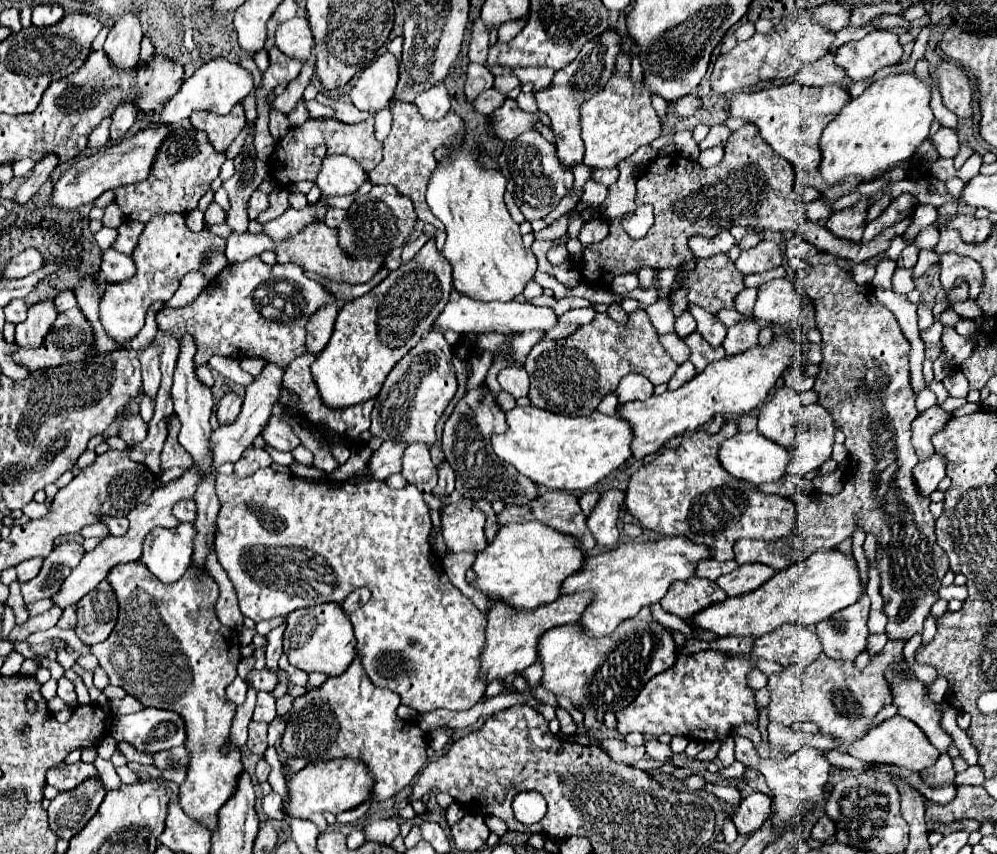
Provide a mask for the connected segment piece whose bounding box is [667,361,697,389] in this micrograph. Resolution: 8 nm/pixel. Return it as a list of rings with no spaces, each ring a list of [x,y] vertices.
[[[687,361],[685,365],[679,365],[679,367],[677,367],[677,371],[673,373],[673,377],[671,377],[671,381],[667,383],[667,387],[669,387],[669,389],[677,389],[677,387],[681,387],[683,383],[691,381],[695,375],[697,375],[697,373],[695,373],[693,363]]]

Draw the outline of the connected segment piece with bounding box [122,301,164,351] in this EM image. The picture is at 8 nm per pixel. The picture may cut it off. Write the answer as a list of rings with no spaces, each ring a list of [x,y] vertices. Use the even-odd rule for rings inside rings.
[[[156,301],[149,307],[144,327],[132,340],[124,343],[122,348],[135,349],[139,351],[150,345],[158,331],[158,327],[155,322],[155,314],[161,310],[163,306],[163,301]]]

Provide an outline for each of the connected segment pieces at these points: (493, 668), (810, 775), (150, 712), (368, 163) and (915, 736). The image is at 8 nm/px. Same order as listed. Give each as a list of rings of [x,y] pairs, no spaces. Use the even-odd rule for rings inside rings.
[[[579,591],[573,595],[561,595],[557,601],[541,605],[533,611],[517,611],[517,607],[505,607],[505,603],[493,603],[487,623],[487,643],[481,655],[481,679],[487,683],[493,679],[505,679],[509,673],[523,671],[537,661],[539,637],[557,625],[575,623],[581,619],[589,603],[593,601],[593,591]]]
[[[734,737],[735,742],[735,759],[743,763],[746,767],[754,768],[765,777],[769,789],[773,791],[773,825],[779,827],[781,823],[785,823],[787,819],[795,817],[801,803],[803,801],[811,801],[813,805],[817,805],[823,799],[823,785],[829,781],[829,771],[831,771],[831,763],[825,759],[825,753],[813,747],[801,747],[797,753],[789,755],[785,761],[771,761],[771,759],[761,759],[757,755],[753,743],[745,737]]]
[[[145,707],[139,713],[133,715],[119,715],[113,719],[113,727],[109,735],[115,741],[127,741],[131,743],[137,751],[153,755],[155,751],[165,751],[171,747],[179,747],[185,743],[185,723],[175,711],[165,711],[165,709],[153,709]]]
[[[307,119],[301,127],[289,129],[289,133],[277,143],[275,153],[267,161],[271,177],[277,179],[277,183],[281,185],[297,181],[315,181],[317,171],[321,167],[321,157],[315,157],[313,151],[319,145],[325,145],[329,155],[347,153],[361,165],[365,173],[369,173],[381,161],[381,149],[383,149],[383,145],[373,135],[373,119],[367,119],[357,125],[345,125],[337,119]]]
[[[895,715],[893,719],[877,725],[871,733],[867,733],[863,739],[855,741],[853,747],[849,747],[849,755],[861,759],[861,761],[885,761],[885,763],[893,763],[899,767],[905,767],[913,773],[923,771],[925,767],[931,767],[937,759],[939,759],[939,751],[929,743],[929,739],[925,739],[925,735],[921,735],[921,729],[915,723],[909,723],[909,719]]]

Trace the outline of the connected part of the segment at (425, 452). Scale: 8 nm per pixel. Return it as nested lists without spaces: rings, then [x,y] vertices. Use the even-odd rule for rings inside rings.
[[[411,443],[405,449],[403,477],[423,493],[429,509],[441,507],[441,499],[433,495],[433,489],[437,485],[437,467],[431,463],[429,447],[425,447],[425,443]]]

